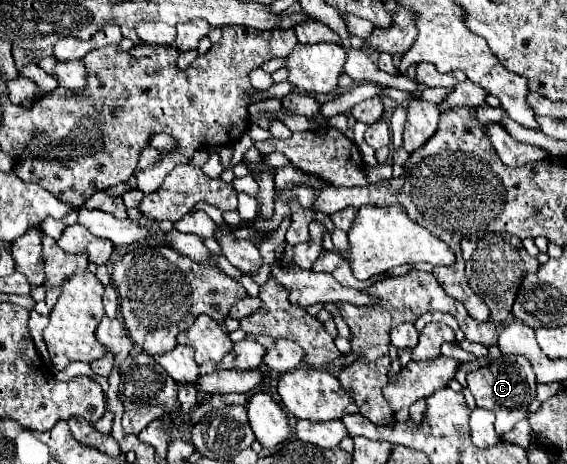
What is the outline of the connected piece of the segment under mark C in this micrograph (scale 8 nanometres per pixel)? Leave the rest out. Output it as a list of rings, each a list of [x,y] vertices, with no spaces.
[[[500,357],[490,367],[470,371],[468,377],[468,389],[476,399],[476,405],[482,409],[488,409],[496,415],[496,433],[504,435],[508,433],[518,421],[526,417],[528,405],[536,397],[536,381],[534,371],[530,369],[530,363],[524,357]]]

